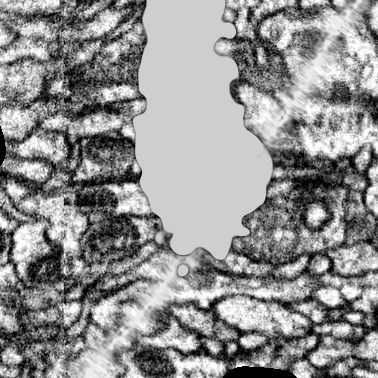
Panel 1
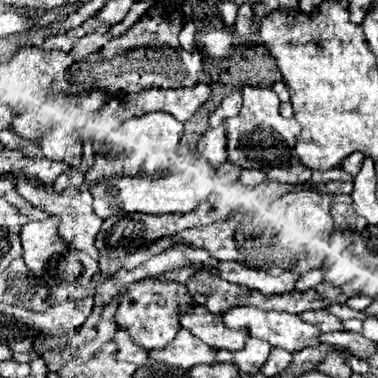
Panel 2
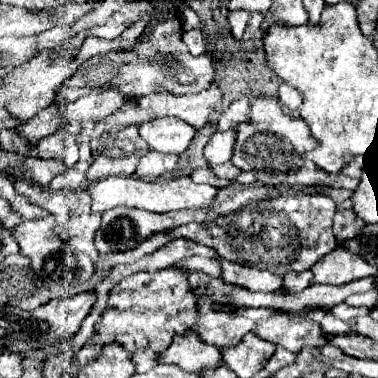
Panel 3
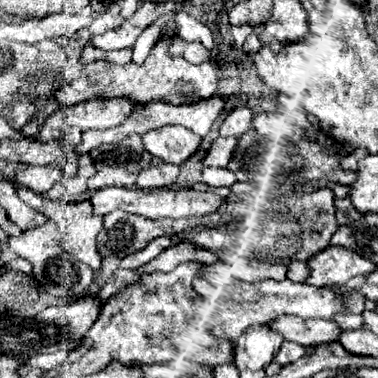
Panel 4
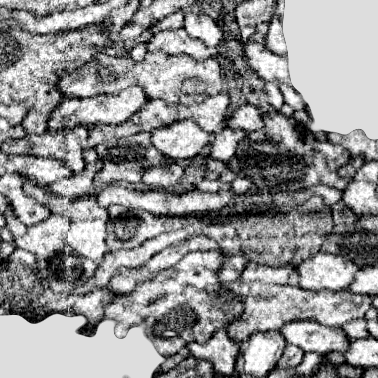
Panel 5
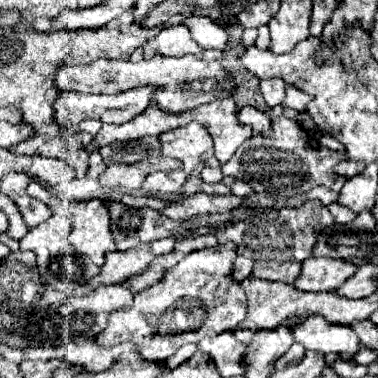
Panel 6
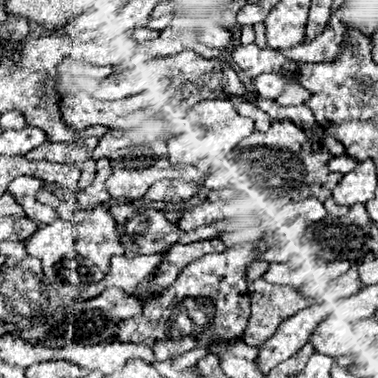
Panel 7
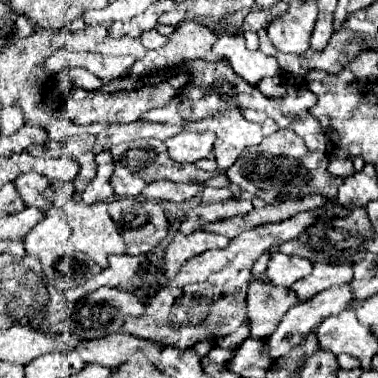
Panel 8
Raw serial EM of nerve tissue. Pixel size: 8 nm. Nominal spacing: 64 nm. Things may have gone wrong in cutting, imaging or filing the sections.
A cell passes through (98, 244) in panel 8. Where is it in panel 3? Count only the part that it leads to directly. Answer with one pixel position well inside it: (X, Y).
(76, 224)

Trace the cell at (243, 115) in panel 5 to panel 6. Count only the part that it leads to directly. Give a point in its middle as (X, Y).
(258, 120)

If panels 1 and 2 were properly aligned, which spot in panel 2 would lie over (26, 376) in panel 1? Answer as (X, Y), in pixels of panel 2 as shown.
(35, 373)

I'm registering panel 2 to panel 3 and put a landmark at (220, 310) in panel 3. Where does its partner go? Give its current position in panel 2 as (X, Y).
(225, 313)

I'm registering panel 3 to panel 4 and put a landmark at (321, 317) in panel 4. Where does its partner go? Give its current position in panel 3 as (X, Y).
(319, 323)

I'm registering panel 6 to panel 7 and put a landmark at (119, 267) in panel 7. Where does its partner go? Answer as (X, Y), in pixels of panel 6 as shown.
(115, 262)

